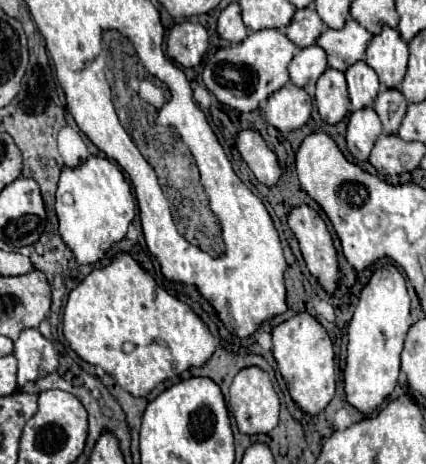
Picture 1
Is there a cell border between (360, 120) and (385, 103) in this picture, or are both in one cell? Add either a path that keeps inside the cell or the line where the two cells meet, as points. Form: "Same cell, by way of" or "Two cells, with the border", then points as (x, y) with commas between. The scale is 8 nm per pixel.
Two cells, with the border (373, 106), (375, 108), (375, 113), (377, 113), (379, 119), (381, 120), (384, 134)

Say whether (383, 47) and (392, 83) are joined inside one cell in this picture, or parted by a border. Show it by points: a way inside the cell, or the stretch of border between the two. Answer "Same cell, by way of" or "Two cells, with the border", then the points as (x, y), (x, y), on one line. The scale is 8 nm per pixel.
Same cell, by way of (389, 57), (389, 81)

